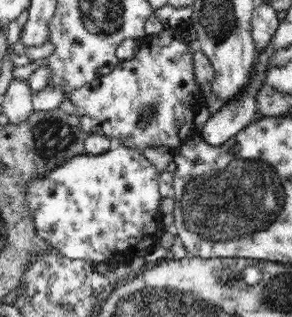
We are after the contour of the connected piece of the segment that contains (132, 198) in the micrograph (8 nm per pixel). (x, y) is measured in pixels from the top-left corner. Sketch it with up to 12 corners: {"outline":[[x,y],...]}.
{"outline":[[114,144],[30,180],[38,235],[94,264],[164,232],[159,175]]}

